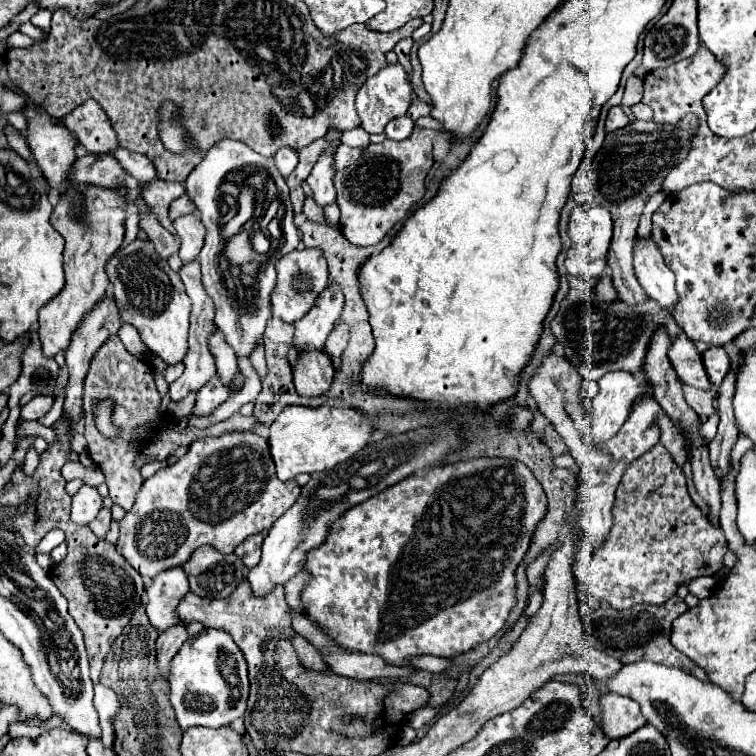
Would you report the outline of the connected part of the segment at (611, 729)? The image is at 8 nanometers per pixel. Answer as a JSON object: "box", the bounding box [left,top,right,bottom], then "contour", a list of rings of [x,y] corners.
{"box":[600,692,646,738],"contour":[[[610,692],[600,698],[600,706],[604,716],[604,732],[610,738],[622,738],[646,726],[638,702],[634,702],[632,698]]]}

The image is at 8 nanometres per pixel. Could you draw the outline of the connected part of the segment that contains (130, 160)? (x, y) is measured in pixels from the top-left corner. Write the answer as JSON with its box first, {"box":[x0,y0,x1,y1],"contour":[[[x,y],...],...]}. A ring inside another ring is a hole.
{"box":[114,148,158,186],"contour":[[[118,148],[118,150],[114,152],[114,156],[116,156],[116,160],[122,164],[122,168],[124,168],[132,178],[138,180],[138,184],[146,186],[146,184],[158,180],[156,168],[154,168],[154,164],[152,164],[146,156],[134,154],[134,152],[124,152],[124,148]]]}

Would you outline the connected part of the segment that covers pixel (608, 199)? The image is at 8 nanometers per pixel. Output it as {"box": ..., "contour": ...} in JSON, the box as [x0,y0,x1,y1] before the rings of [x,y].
{"box":[592,116,696,306],"contour":[[[686,116],[680,128],[668,128],[654,122],[634,120],[626,128],[608,132],[602,148],[592,158],[592,170],[598,176],[594,202],[598,206],[608,208],[614,220],[614,236],[608,250],[608,266],[614,276],[614,288],[618,290],[622,302],[628,306],[642,304],[648,300],[632,268],[636,228],[640,212],[644,208],[644,200],[648,200],[648,196],[660,188],[660,180],[668,174],[668,168],[684,160],[684,156],[688,154],[688,136],[692,136],[692,128],[696,128],[696,124],[696,116]]]}

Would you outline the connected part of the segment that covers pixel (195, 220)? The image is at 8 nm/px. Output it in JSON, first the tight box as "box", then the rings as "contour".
{"box":[174,212,204,262],"contour":[[[194,212],[194,214],[186,214],[186,216],[180,216],[176,218],[174,222],[174,228],[176,228],[176,234],[180,236],[182,240],[182,246],[180,246],[180,258],[182,262],[192,262],[196,260],[202,244],[204,244],[204,224],[200,222],[200,216]]]}

